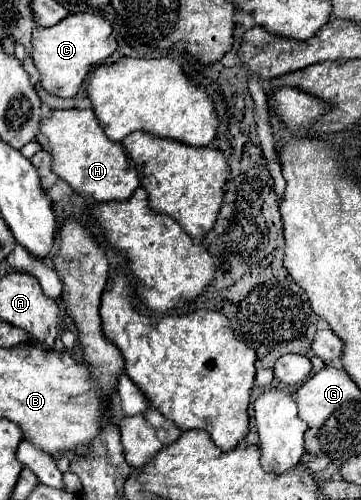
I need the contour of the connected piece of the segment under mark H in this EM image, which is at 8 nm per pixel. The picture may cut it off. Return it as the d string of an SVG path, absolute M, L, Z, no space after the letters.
M92 109L52 111L48 119L40 121L36 141L42 149L52 153L54 173L80 195L92 195L100 203L126 201L140 185L140 175L134 169L124 145L106 137Z

